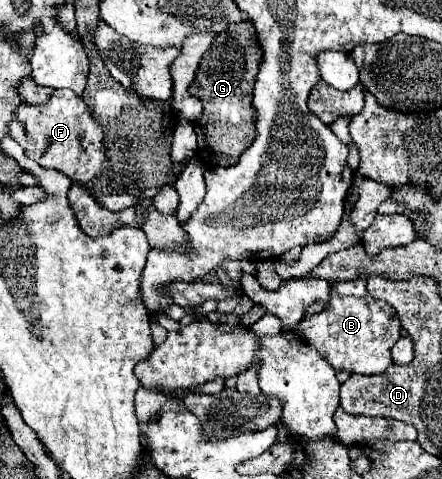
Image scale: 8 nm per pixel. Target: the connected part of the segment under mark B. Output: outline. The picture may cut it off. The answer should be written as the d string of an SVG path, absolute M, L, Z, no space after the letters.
M330 286L330 304L324 312L302 320L294 332L314 346L318 354L330 362L336 370L348 370L356 374L380 374L392 364L390 348L400 338L400 320L396 310L372 296L340 296Z

